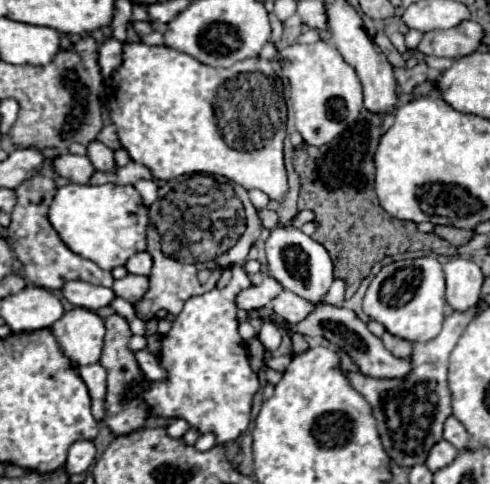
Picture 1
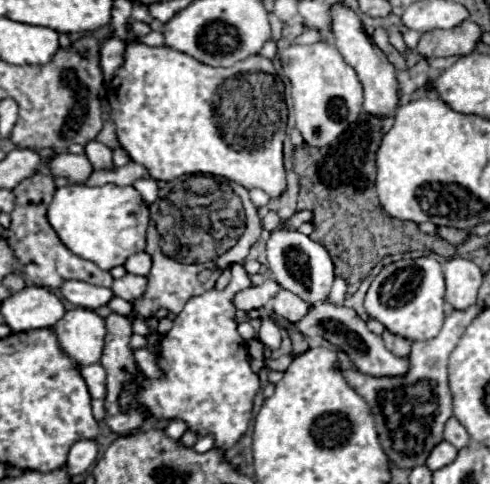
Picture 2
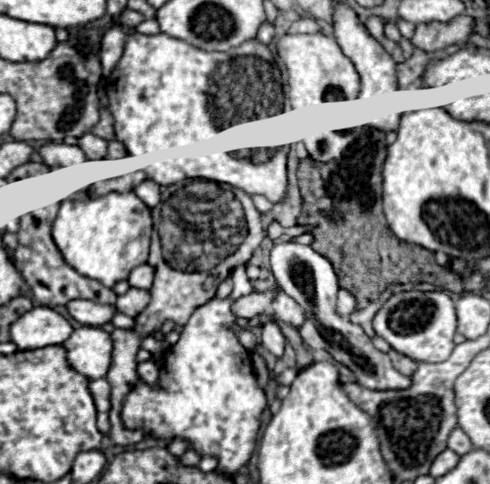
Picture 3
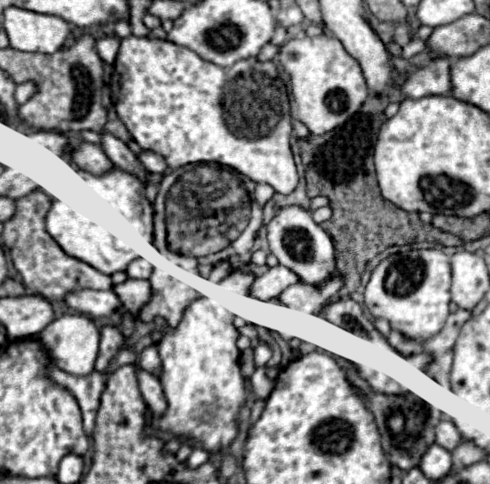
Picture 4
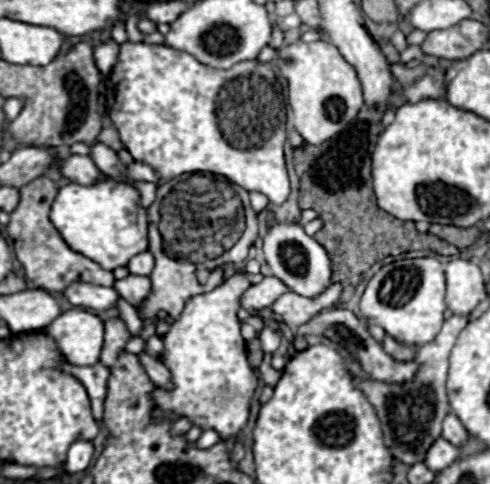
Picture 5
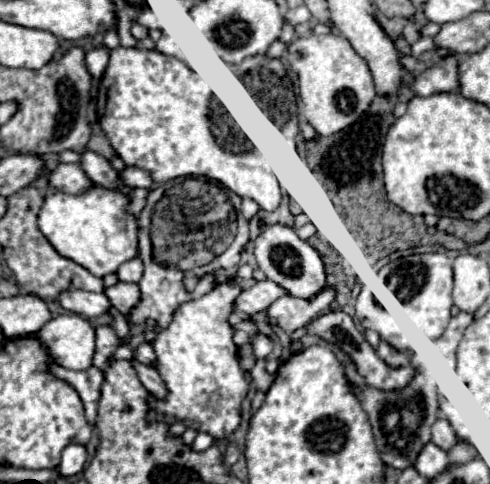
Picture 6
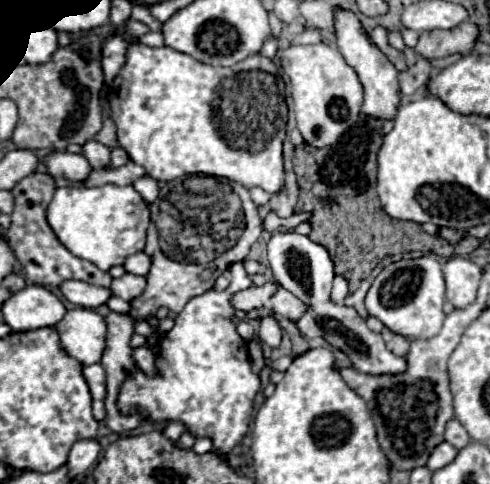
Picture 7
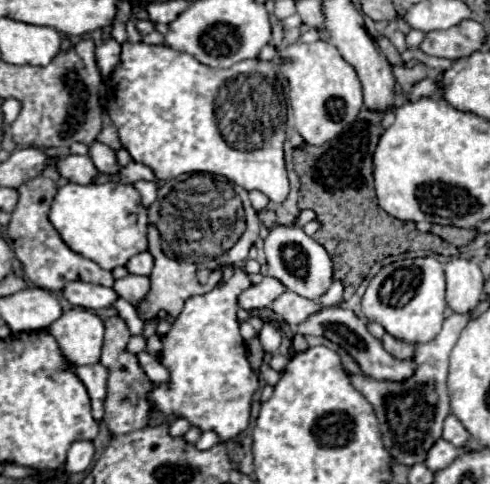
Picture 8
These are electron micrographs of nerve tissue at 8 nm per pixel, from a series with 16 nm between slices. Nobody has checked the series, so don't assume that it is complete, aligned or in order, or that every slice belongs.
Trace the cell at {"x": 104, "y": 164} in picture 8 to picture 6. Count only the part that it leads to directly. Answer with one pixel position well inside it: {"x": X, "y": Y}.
{"x": 99, "y": 169}

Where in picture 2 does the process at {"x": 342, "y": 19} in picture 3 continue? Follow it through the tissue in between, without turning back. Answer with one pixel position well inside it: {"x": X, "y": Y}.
{"x": 379, "y": 77}

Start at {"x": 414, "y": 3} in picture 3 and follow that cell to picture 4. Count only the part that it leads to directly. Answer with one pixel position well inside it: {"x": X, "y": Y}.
{"x": 438, "y": 8}

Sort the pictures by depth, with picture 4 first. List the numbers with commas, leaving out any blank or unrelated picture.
4, 6, 5, 8, 1, 2, 7, 3

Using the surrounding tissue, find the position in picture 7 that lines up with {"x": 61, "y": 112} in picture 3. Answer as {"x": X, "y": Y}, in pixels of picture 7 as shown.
{"x": 63, "y": 119}

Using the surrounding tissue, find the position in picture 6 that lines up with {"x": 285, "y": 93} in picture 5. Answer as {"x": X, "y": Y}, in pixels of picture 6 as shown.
{"x": 296, "y": 86}

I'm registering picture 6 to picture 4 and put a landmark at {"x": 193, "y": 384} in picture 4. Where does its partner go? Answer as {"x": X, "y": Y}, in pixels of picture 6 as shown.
{"x": 193, "y": 375}

